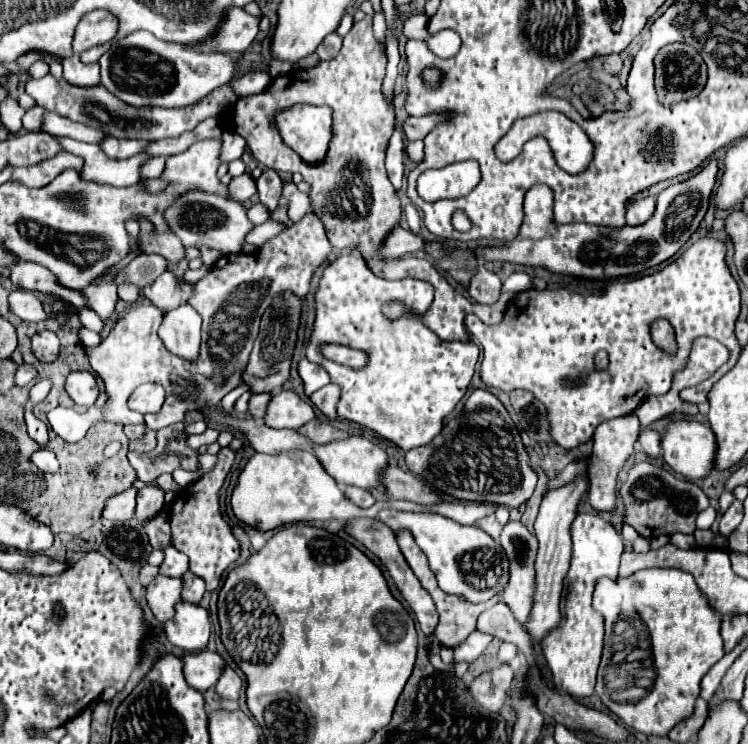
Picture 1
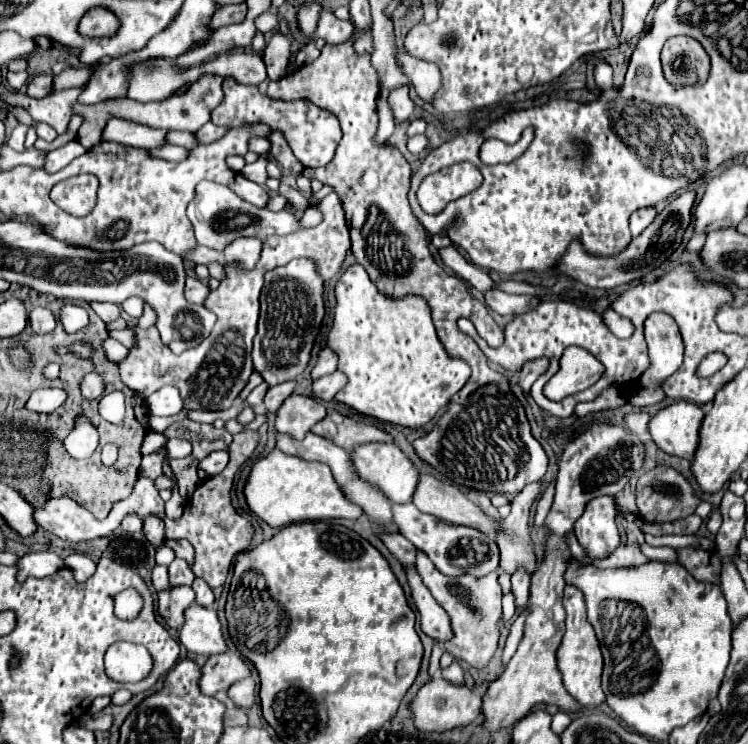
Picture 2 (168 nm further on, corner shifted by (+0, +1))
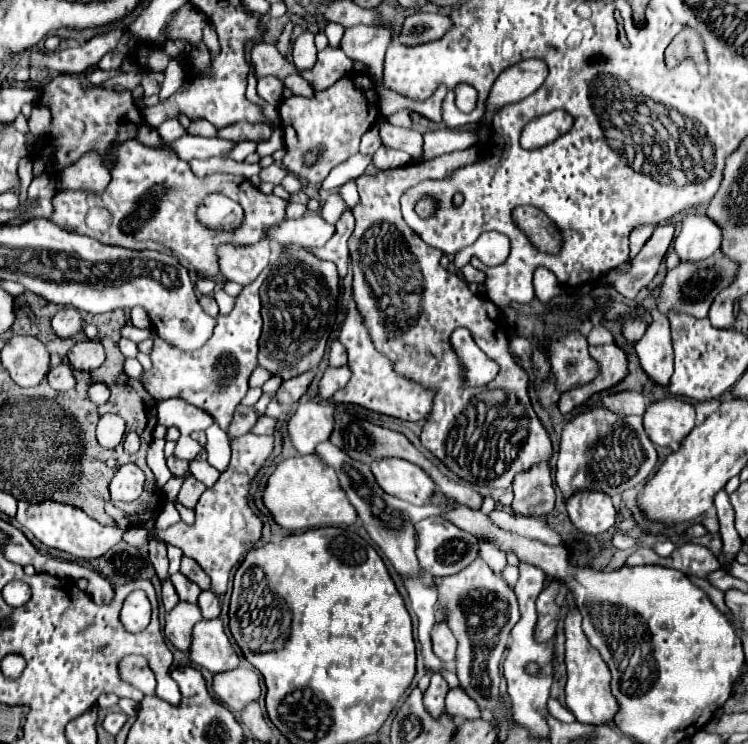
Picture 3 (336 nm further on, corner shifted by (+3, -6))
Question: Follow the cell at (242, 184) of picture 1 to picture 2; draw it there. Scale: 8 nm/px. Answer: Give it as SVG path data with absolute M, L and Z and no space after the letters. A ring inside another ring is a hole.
M259 158L259 160L253 162L253 164L245 164L245 168L241 170L241 174L243 174L247 180L263 186L265 180L267 180L267 170L265 170L265 166L267 166L267 160L265 160L265 158Z

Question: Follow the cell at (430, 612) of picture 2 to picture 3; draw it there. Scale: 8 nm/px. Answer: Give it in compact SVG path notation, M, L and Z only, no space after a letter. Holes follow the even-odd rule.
M446 625L432 629L432 645L434 645L436 657L444 665L452 667L456 661L456 637L452 635L452 631Z

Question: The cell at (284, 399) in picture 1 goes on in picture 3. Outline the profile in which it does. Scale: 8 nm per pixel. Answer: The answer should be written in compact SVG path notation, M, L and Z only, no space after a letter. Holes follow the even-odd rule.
M304 401L298 405L296 413L288 423L288 433L292 445L300 455L310 455L314 449L328 441L334 429L334 407L320 405L314 401Z

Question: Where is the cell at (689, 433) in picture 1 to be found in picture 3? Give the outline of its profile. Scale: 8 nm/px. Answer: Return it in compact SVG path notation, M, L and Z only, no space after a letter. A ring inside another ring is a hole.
M664 397L652 401L644 413L644 427L652 443L676 449L682 439L694 429L694 405L680 397Z

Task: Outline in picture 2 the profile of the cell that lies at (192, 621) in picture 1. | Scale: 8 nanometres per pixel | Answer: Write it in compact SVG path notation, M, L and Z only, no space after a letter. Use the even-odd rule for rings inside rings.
M191 604L185 610L185 622L179 628L179 640L193 654L211 656L227 650L217 614L199 604Z

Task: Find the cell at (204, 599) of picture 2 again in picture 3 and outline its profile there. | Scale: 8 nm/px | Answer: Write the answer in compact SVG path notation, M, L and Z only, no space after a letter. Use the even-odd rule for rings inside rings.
M202 591L198 605L202 609L204 619L218 619L220 617L220 603L218 603L218 597L212 591Z

